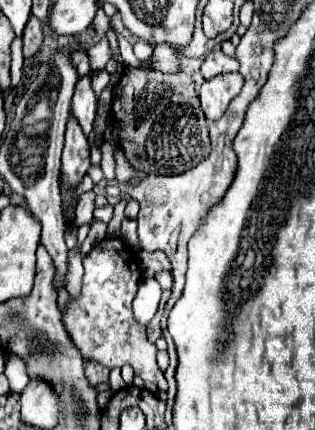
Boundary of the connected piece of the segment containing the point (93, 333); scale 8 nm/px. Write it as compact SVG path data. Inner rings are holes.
M103 239L85 255L83 267L85 275L79 297L67 299L65 309L61 309L63 325L83 359L101 363L109 369L131 365L135 375L139 375L145 383L153 383L157 389L167 391L167 381L155 361L157 347L147 341L145 327L135 321L131 311L131 301L141 279L137 257L121 239Z

